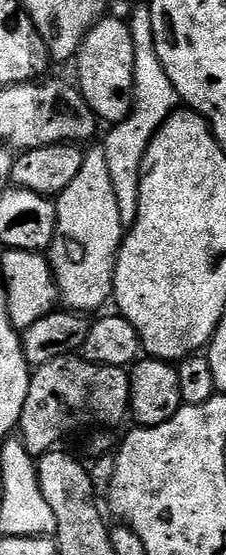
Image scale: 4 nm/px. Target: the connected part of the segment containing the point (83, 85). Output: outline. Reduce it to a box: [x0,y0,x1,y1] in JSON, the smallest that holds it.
[76,17,134,124]

